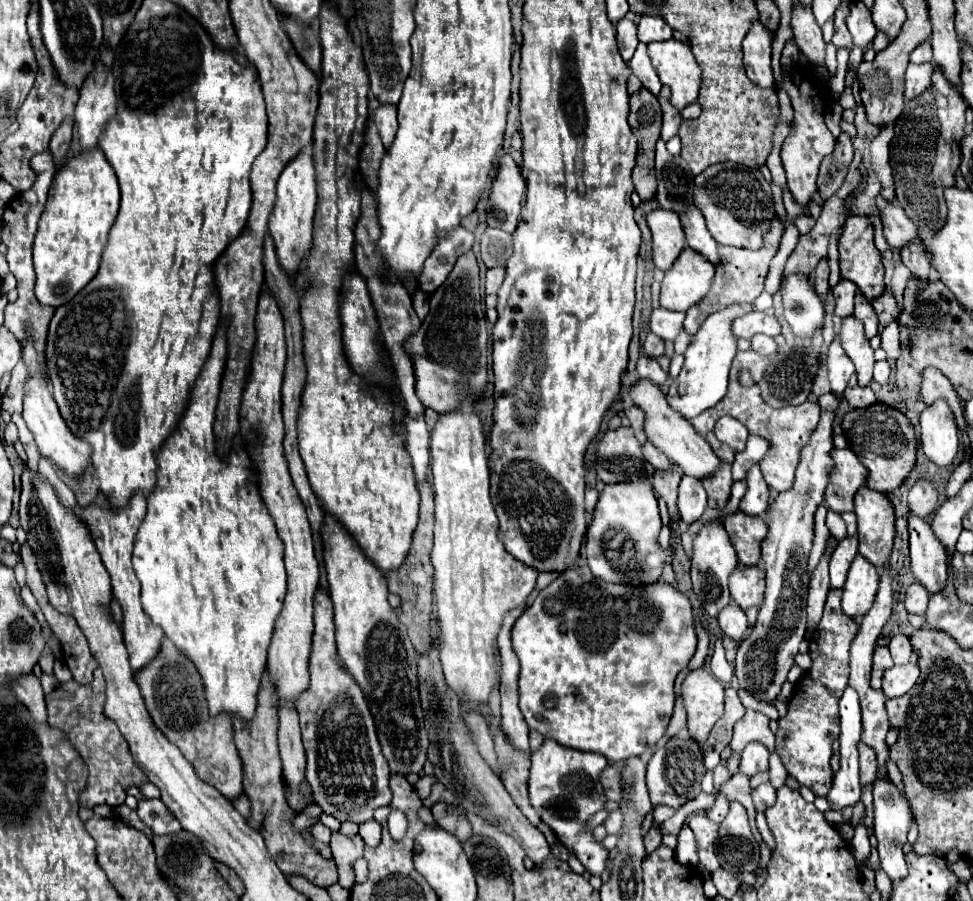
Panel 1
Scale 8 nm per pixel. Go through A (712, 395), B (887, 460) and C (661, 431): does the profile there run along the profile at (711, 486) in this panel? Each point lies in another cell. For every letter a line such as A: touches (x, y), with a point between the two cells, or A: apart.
A: apart
B: apart
C: touches (713, 472)

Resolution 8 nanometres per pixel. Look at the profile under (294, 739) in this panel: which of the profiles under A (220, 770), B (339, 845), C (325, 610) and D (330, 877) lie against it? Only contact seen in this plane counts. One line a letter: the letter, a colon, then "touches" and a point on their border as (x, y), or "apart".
A: apart
B: apart
C: touches (301, 740)
D: touches (281, 761)

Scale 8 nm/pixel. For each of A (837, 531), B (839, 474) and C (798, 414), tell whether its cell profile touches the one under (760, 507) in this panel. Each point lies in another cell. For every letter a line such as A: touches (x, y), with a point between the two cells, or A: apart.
A: apart
B: apart
C: touches (764, 479)

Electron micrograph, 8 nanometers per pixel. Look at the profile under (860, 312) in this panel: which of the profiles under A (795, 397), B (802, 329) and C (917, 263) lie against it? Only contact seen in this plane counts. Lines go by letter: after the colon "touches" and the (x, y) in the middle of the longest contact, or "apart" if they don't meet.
A: apart
B: apart
C: apart

